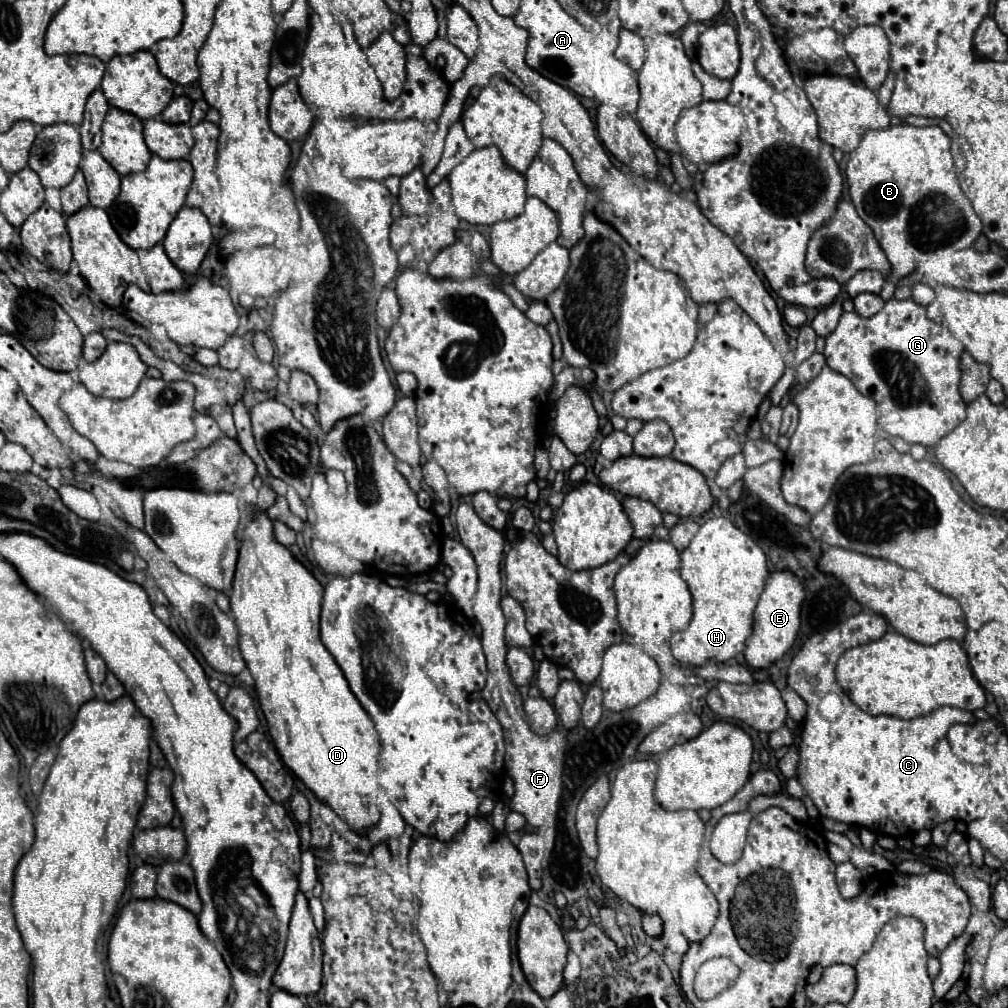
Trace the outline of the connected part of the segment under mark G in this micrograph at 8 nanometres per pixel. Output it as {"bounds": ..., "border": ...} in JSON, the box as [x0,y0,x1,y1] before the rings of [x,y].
{"bounds":[825,300,965,446],"border":[[[887,300],[885,308],[871,318],[863,318],[857,312],[845,312],[835,332],[825,338],[827,366],[847,376],[855,388],[877,402],[879,428],[889,436],[899,436],[907,444],[935,446],[947,432],[957,428],[965,416],[965,402],[957,390],[959,386],[959,356],[963,344],[941,324],[927,318],[927,308],[915,300]]]}

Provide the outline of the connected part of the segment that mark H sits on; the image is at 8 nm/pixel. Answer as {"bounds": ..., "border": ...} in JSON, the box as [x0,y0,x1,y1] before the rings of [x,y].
{"bounds":[671,518,767,666],"border":[[[727,518],[707,520],[699,532],[693,536],[685,552],[681,552],[681,578],[687,582],[693,596],[693,618],[685,632],[675,632],[671,638],[673,656],[687,666],[703,666],[709,662],[727,662],[745,650],[745,638],[753,628],[753,612],[757,608],[759,596],[767,584],[767,560],[763,550],[735,528]]]}

